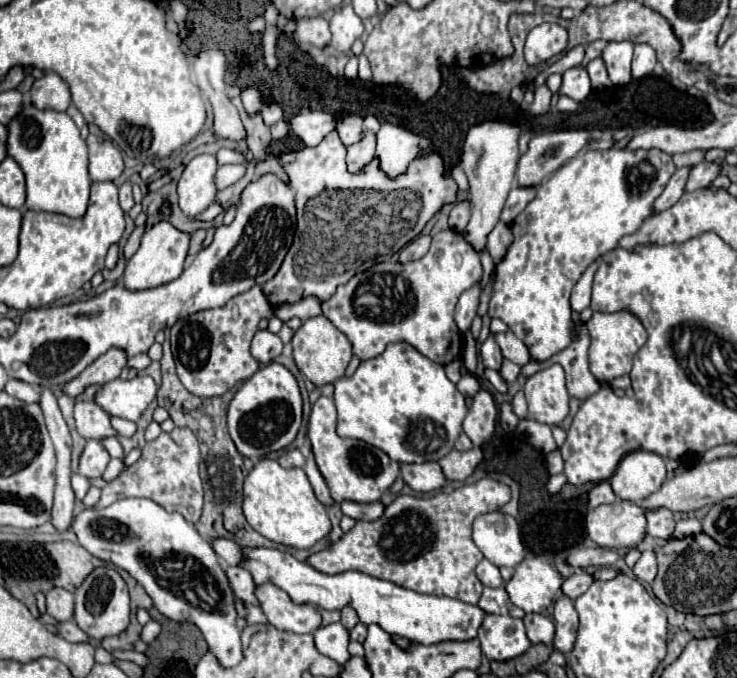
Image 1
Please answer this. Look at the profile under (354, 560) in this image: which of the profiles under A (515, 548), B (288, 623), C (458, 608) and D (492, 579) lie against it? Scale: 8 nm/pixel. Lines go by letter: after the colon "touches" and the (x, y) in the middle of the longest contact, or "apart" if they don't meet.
A: touches (472, 535)
B: apart
C: touches (390, 582)
D: touches (476, 573)

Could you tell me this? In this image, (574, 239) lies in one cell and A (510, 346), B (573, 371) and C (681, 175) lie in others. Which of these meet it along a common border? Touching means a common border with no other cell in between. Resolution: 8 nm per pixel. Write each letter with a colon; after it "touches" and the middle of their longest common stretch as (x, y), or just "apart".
A: touches (522, 342)
B: touches (561, 350)
C: touches (663, 190)

